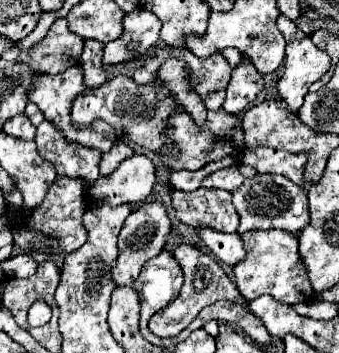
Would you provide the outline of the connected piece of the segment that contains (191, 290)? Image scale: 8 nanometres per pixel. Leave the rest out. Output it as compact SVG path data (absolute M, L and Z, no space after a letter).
M181 243L177 249L175 249L175 259L177 263L181 265L183 273L185 273L185 283L181 287L181 293L177 299L173 299L163 311L155 313L149 321L149 329L157 335L157 337L175 337L179 331L183 331L199 313L201 307L207 307L219 299L229 299L233 303L239 303L239 305L247 305L249 301L239 293L239 289L233 285L233 281L225 275L225 271L221 269L221 265L207 253L199 251L197 247L193 245L187 245L187 243Z

